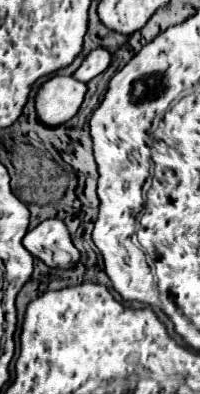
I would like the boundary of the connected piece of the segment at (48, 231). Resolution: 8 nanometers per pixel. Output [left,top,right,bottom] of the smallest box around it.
[23,219,79,269]

